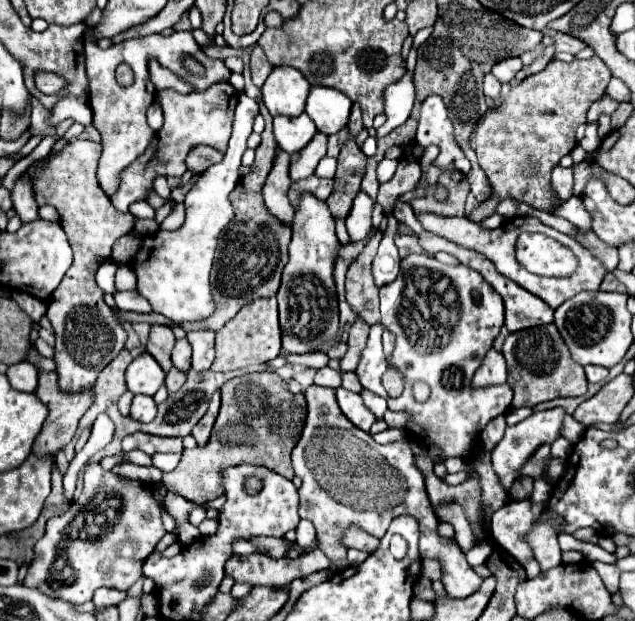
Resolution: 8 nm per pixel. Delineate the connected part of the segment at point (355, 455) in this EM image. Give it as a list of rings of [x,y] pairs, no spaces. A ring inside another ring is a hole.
[[[308,386],[308,390],[304,392],[306,396],[306,402],[308,402],[308,418],[306,418],[306,426],[304,426],[304,432],[296,444],[296,448],[292,450],[292,466],[294,466],[294,474],[302,480],[302,488],[300,488],[300,518],[306,518],[314,524],[316,528],[316,536],[320,538],[320,550],[334,562],[336,568],[344,568],[348,566],[348,560],[346,560],[346,548],[342,546],[342,536],[346,532],[346,528],[350,524],[356,524],[360,526],[362,530],[366,530],[368,534],[376,536],[376,538],[382,538],[390,526],[390,522],[396,518],[396,516],[412,516],[418,520],[420,524],[420,556],[422,558],[438,558],[442,562],[442,582],[444,582],[444,588],[448,592],[450,598],[468,598],[472,592],[476,592],[476,588],[480,588],[482,584],[482,578],[470,568],[470,564],[466,562],[462,550],[458,548],[458,544],[454,540],[448,540],[448,538],[440,538],[438,536],[438,520],[436,520],[436,514],[432,510],[432,504],[426,496],[426,488],[424,488],[424,476],[420,474],[420,470],[414,466],[414,454],[412,454],[412,448],[410,448],[410,442],[404,440],[404,442],[390,442],[390,444],[376,444],[372,440],[372,436],[360,428],[352,428],[352,424],[348,424],[348,420],[344,420],[344,414],[340,412],[338,404],[336,404],[336,394],[332,388],[324,388],[324,386]],[[320,462],[330,462],[330,464],[336,464],[332,466],[332,472],[334,468],[338,468],[338,482],[328,486],[328,488],[322,488],[320,486],[320,480],[318,480],[318,474],[316,474],[316,468],[320,466]]]

